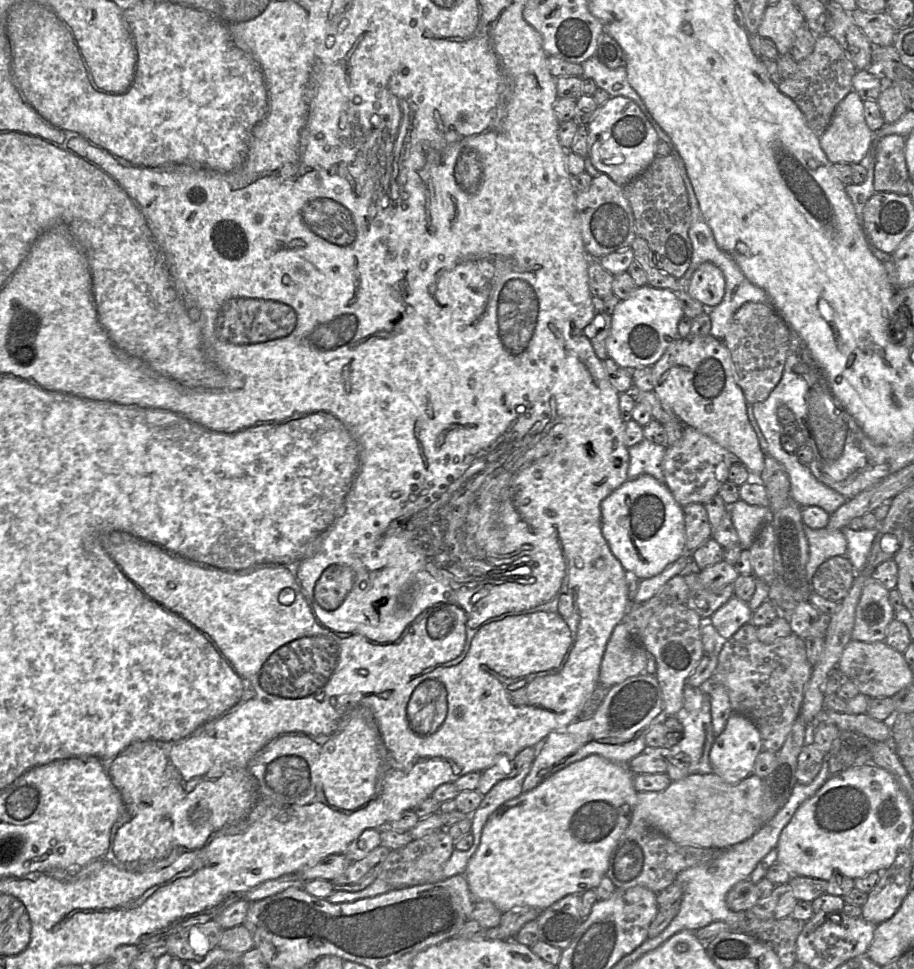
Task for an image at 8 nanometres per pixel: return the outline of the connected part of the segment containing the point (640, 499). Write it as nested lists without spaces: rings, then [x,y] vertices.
[[[644,474],[636,479],[627,479],[602,500],[600,508],[602,534],[611,552],[630,577],[637,577],[640,580],[653,577],[685,553],[683,507],[675,500],[668,487],[654,477]]]

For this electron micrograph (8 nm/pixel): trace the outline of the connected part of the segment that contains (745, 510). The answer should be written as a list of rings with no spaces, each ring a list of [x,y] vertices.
[[[737,500],[728,506],[733,525],[742,549],[748,549],[761,527],[770,520],[770,509],[766,506],[748,504]]]

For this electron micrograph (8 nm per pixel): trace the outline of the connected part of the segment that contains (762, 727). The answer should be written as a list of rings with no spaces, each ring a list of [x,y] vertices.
[[[747,623],[729,639],[723,640],[717,665],[709,683],[720,684],[726,688],[732,711],[745,715],[756,725],[763,750],[777,753],[799,717],[804,690],[810,680],[813,666],[807,659],[805,639],[791,633],[773,643],[765,644],[757,638],[756,632],[757,627]]]

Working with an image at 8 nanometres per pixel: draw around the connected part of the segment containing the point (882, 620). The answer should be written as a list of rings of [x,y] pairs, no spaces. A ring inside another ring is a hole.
[[[871,578],[864,586],[855,610],[851,639],[862,642],[884,641],[895,611],[889,601],[889,590]]]

